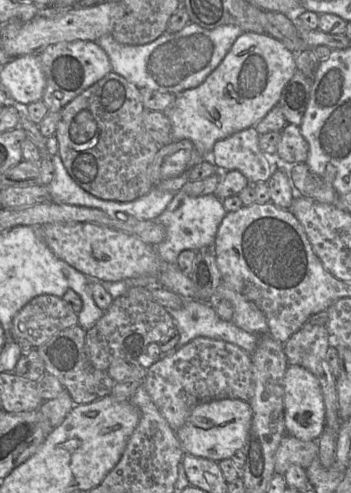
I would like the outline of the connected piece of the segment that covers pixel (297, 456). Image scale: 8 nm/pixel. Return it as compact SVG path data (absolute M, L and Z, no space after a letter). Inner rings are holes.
M285 434L275 453L275 473L284 475L292 465L307 469L318 458L317 441L302 441L290 434Z

